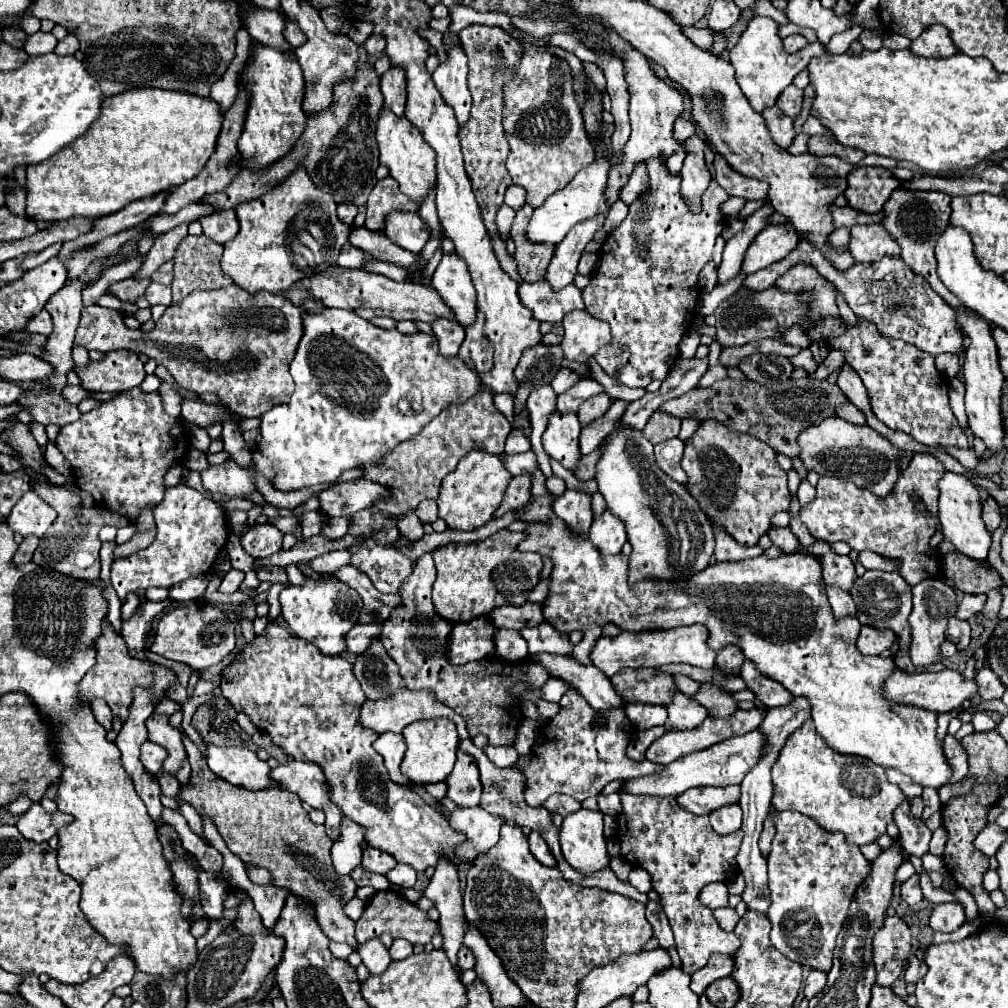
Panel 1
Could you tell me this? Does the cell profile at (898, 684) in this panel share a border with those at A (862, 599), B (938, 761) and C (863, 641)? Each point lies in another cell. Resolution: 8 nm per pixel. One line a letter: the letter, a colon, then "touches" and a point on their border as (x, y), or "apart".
A: touches (921, 671)
B: touches (902, 702)
C: apart

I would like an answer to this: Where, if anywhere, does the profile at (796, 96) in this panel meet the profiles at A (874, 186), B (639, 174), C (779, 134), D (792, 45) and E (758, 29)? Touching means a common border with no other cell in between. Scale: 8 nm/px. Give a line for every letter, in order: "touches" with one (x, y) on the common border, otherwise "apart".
A: apart
B: apart
C: touches (783, 111)
D: apart
E: touches (782, 92)

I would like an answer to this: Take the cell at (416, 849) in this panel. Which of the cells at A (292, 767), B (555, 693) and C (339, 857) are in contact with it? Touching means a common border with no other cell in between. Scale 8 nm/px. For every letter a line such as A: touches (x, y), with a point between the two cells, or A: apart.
A: touches (326, 781)
B: apart
C: touches (356, 823)

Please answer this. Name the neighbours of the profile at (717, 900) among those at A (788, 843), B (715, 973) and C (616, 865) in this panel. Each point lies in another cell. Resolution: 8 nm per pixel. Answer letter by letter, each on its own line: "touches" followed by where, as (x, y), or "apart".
A: apart
B: apart
C: apart

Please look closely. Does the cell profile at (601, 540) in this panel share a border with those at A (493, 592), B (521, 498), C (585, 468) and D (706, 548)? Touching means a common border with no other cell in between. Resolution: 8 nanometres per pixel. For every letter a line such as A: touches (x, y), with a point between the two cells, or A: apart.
A: apart
B: apart
C: apart
D: touches (621, 520)

